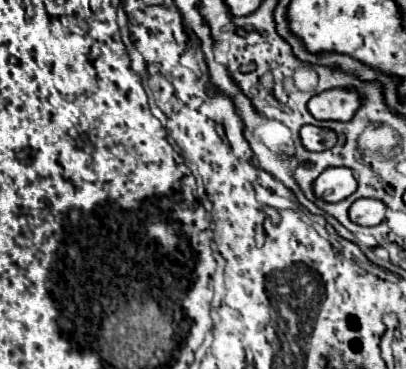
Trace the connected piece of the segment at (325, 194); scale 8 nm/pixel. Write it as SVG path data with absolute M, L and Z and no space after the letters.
M330 167L320 173L320 177L312 183L314 195L328 203L338 203L356 191L358 183L350 169L346 167Z

